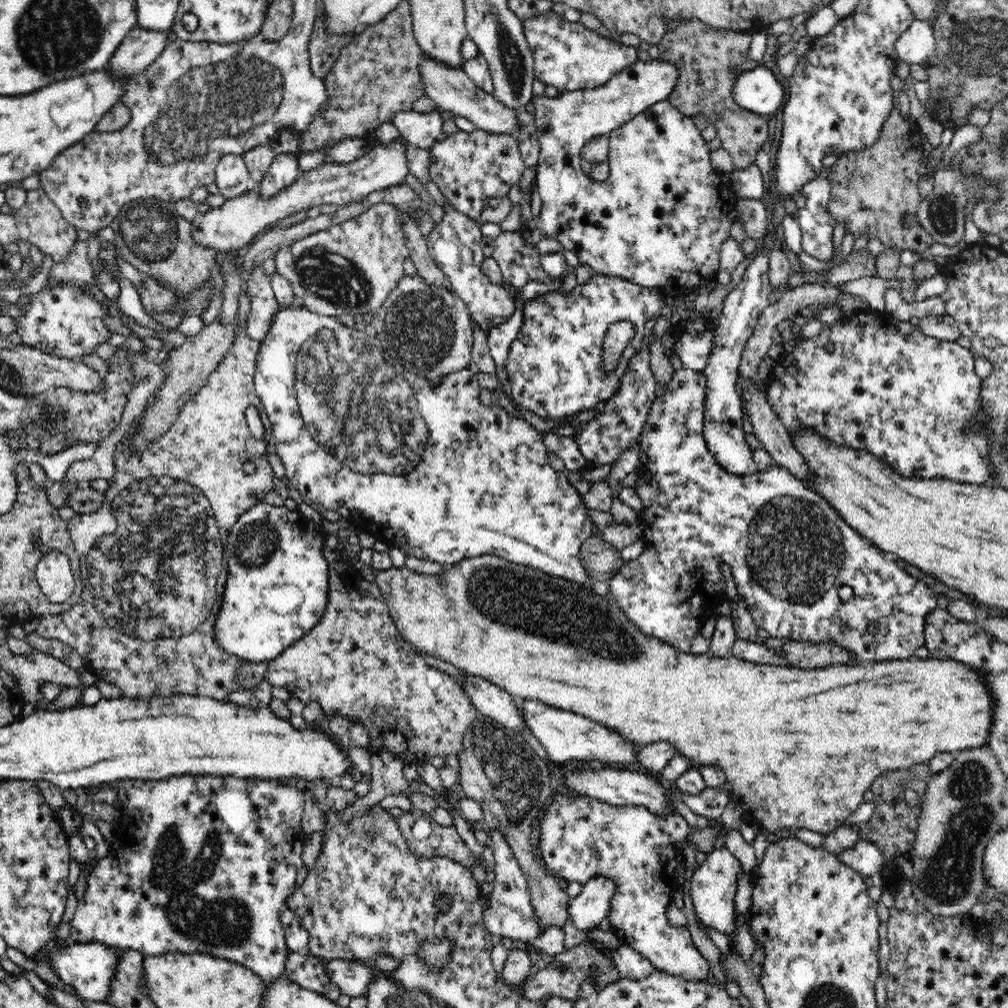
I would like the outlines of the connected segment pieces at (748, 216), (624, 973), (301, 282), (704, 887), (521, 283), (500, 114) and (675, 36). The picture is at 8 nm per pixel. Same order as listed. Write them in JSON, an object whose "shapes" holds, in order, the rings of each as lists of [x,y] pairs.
{"shapes":[[[[739,198],[735,203],[738,219],[741,220],[748,238],[763,238],[768,232],[770,220],[766,206],[758,200]]],[[[621,944],[614,951],[606,952],[606,957],[614,961],[622,979],[642,980],[655,971],[648,958],[626,944]]],[[[379,202],[354,218],[280,248],[274,254],[275,268],[278,275],[288,280],[296,303],[310,312],[330,317],[337,317],[340,314],[372,314],[380,309],[390,292],[397,288],[397,283],[405,276],[404,262],[410,257],[398,210],[393,204]]],[[[716,847],[707,853],[706,860],[701,865],[695,865],[694,875],[688,882],[691,899],[694,900],[695,912],[698,918],[710,926],[729,936],[738,928],[738,918],[735,918],[735,894],[738,880],[743,872],[740,861],[724,847]]],[[[521,230],[515,232],[502,231],[494,239],[494,250],[491,254],[504,275],[504,281],[512,287],[523,289],[530,281],[555,282],[542,269],[542,256],[535,246],[523,242]]],[[[422,54],[420,76],[424,81],[425,94],[434,100],[438,108],[467,118],[477,129],[491,131],[492,134],[517,136],[520,132],[522,126],[518,123],[516,110],[508,109],[504,103],[494,99],[492,94],[477,87],[462,67],[452,67],[452,64],[440,63],[440,60]]],[[[667,19],[664,25],[667,27],[667,32],[657,44],[659,58],[664,60],[664,63],[674,63],[679,68],[675,90],[668,95],[667,100],[687,117],[693,117],[696,114],[707,115],[707,120],[715,126],[721,147],[728,150],[732,158],[733,169],[742,170],[750,164],[755,164],[756,154],[768,138],[768,126],[770,125],[768,118],[738,107],[732,97],[732,84],[736,82],[739,74],[734,67],[748,60],[746,52],[750,48],[751,32],[718,30],[698,19],[676,22]]]]}

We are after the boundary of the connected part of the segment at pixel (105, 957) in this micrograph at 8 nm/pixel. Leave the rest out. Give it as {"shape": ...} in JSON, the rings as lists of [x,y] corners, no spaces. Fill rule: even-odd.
{"shape":[[[102,942],[70,944],[56,952],[56,966],[52,972],[56,977],[60,977],[63,984],[72,985],[72,989],[76,989],[82,1001],[106,1002],[111,996],[111,982],[115,977],[120,951],[121,949],[112,946],[104,946]]]}

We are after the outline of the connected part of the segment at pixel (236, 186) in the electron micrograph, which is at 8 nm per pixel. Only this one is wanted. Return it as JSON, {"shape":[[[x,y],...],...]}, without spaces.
{"shape":[[[226,154],[222,156],[217,162],[215,173],[218,192],[226,199],[240,196],[249,189],[256,190],[243,155]]]}

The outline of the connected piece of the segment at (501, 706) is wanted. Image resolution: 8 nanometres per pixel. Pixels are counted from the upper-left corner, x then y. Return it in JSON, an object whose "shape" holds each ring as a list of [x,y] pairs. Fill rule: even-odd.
{"shape":[[[467,675],[467,681],[460,688],[464,689],[465,696],[481,714],[516,733],[526,728],[518,700],[507,690],[492,684],[486,678]]]}

